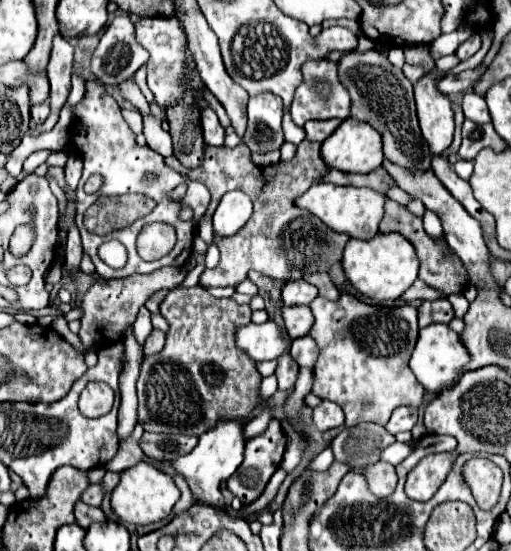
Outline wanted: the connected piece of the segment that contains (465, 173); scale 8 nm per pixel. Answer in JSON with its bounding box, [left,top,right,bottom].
[452,158,474,180]

